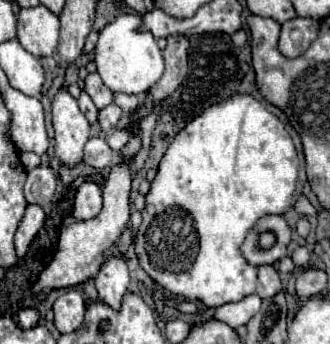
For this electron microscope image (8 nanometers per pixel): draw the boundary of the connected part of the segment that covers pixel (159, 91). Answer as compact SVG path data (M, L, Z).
M171 35L167 37L167 49L163 51L165 57L165 73L159 83L147 93L145 105L139 109L139 115L145 117L159 99L169 97L185 79L187 75L187 57L189 57L189 37L187 35Z

